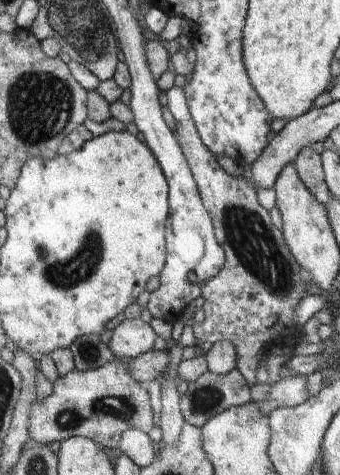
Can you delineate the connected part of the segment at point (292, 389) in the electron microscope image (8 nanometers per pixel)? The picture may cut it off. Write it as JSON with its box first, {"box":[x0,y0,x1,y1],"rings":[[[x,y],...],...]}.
{"box":[257,374,309,416],"rings":[[[297,374],[280,378],[277,382],[267,382],[269,385],[269,398],[261,404],[257,403],[263,416],[269,416],[275,408],[295,407],[304,404],[309,398],[309,376]]]}

